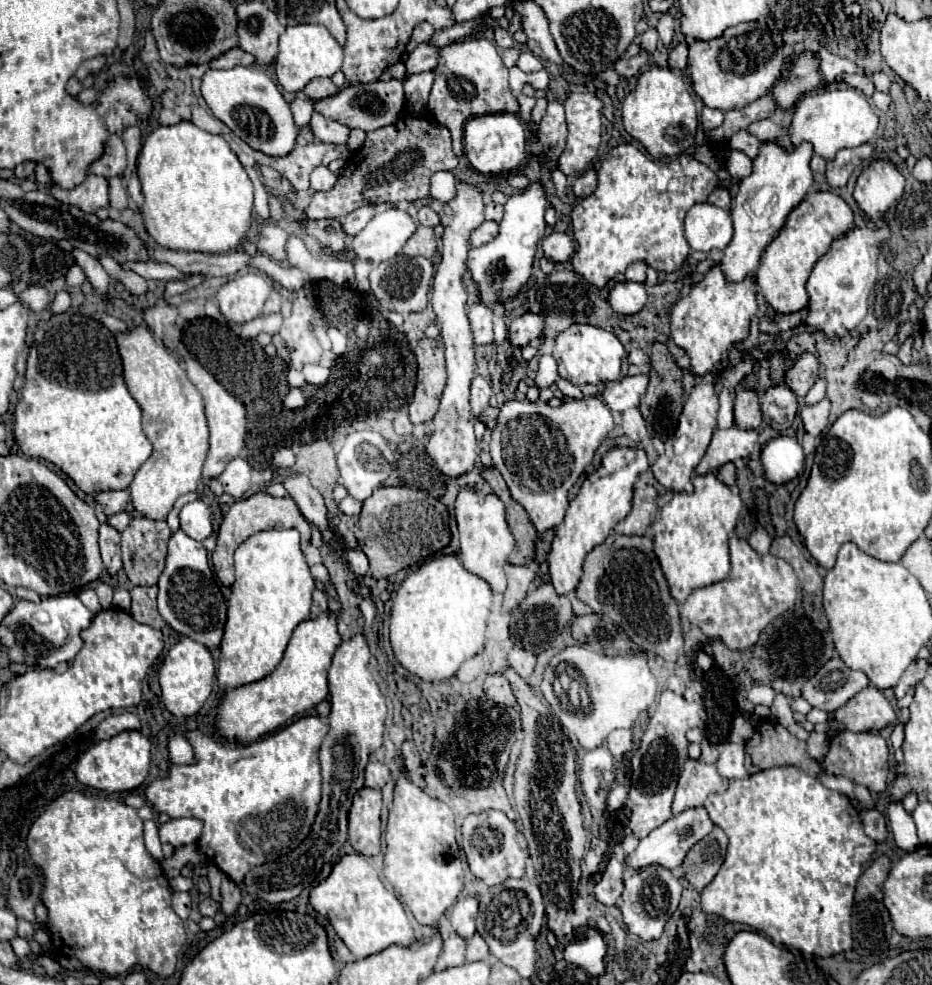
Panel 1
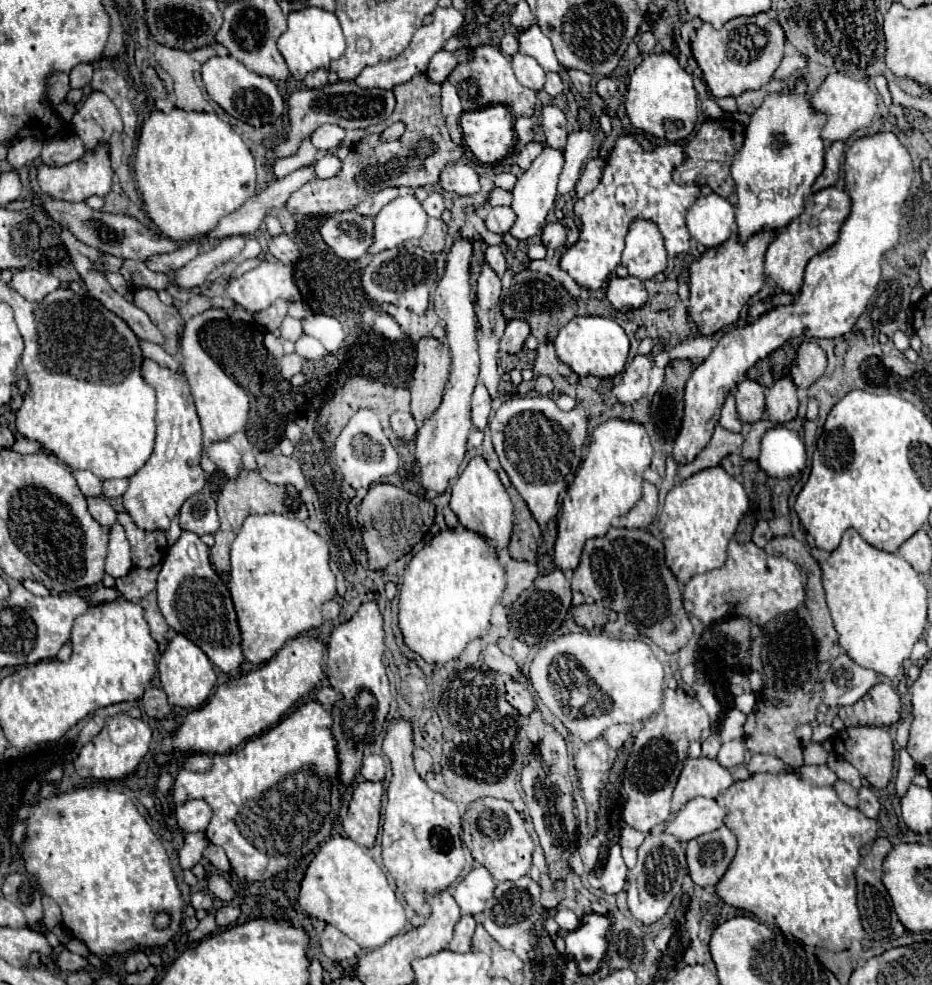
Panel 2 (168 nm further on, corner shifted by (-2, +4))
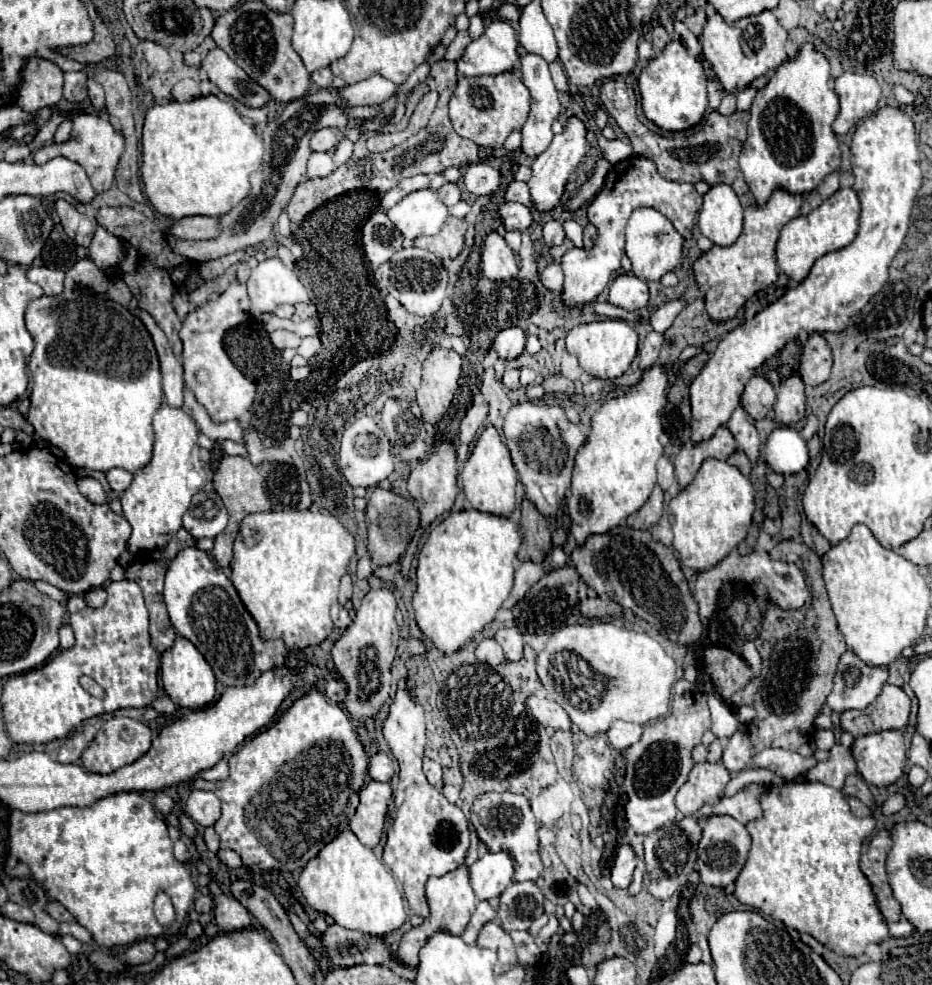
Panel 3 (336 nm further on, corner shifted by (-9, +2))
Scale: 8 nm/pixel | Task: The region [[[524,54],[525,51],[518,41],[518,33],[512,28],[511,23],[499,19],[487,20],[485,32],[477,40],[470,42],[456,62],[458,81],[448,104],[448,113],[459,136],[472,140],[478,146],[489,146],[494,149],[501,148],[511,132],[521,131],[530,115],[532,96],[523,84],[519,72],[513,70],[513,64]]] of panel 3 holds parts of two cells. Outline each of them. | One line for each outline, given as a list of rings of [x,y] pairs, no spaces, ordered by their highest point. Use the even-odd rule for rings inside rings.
[[[499,19],[487,20],[485,32],[471,41],[457,60],[458,77],[514,71],[514,62],[524,54],[518,33],[511,23]]]
[[[517,71],[497,75],[458,77],[448,104],[449,119],[455,132],[478,146],[501,148],[511,132],[521,131],[531,110],[531,92]]]

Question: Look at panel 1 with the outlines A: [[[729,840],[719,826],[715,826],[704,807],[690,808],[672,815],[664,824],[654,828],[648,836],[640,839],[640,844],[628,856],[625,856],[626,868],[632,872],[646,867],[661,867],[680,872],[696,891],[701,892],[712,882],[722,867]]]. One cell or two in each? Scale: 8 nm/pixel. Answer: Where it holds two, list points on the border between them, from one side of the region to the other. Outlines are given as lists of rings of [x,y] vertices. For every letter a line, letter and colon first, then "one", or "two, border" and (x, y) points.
A: two, border (715, 826), (685, 854), (679, 870)

